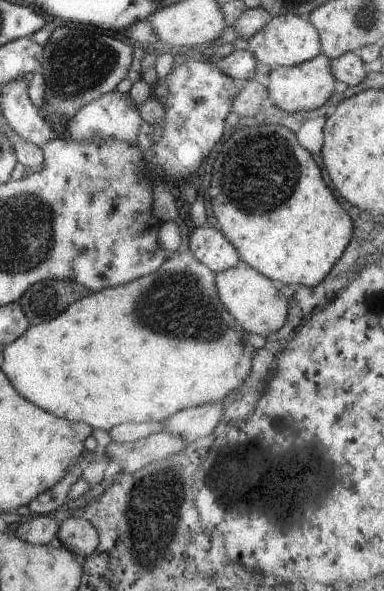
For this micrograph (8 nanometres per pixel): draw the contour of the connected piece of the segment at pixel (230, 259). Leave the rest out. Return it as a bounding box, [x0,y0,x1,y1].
[189,227,239,274]

